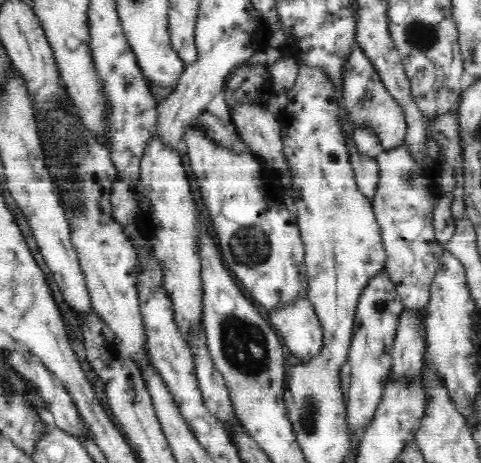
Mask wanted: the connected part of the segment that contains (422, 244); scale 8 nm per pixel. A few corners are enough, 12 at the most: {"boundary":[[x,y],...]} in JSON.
{"boundary":[[403,142],[371,203],[385,270],[424,321],[445,246],[436,196]]}

